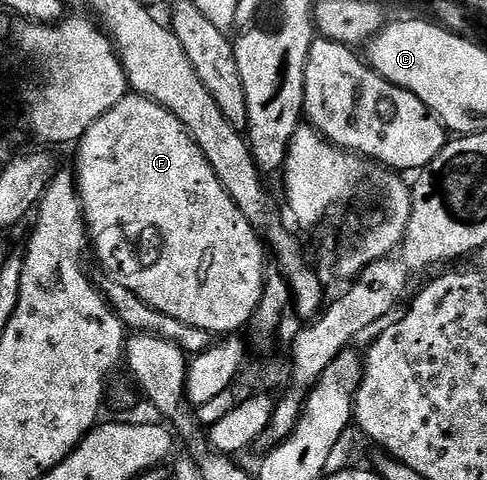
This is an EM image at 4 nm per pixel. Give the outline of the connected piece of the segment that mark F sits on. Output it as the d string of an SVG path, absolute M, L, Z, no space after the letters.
M127 94L103 118L99 118L87 130L87 134L79 142L77 152L77 168L75 167L75 179L77 182L77 193L81 196L81 205L85 215L85 226L89 229L89 238L92 251L97 251L97 260L102 264L100 266L103 272L117 283L121 283L131 290L149 307L155 311L170 315L171 318L178 319L179 322L186 323L187 326L198 327L199 330L207 331L212 334L225 332L221 334L237 334L237 332L246 327L252 321L255 310L259 306L259 298L263 294L263 278L267 267L267 250L263 245L262 237L258 229L254 228L253 223L235 206L231 194L223 190L219 178L215 178L215 170L207 162L203 150L191 138L191 134L163 106L159 106L154 100L148 100L145 96L136 94Z

